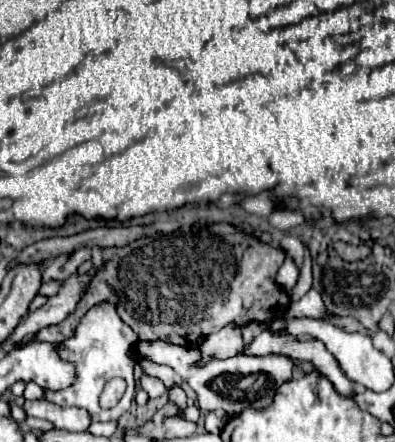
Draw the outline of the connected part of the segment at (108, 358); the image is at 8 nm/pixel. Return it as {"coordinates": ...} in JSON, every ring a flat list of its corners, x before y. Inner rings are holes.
{"coordinates":[[97,304,97,308,91,308,81,322,77,324,75,332,71,338,63,340,57,344,57,352,61,360,73,362,75,364,75,382,69,388,63,390,43,390,43,396,47,402,53,402,57,406,75,406,83,408,89,412,91,420,99,422,109,422,109,420,119,420,131,406,133,396,135,396,135,382,133,382,133,368,137,364,137,334,109,308,109,304],[111,378,125,378,127,380,127,390,119,404,111,410,103,410,99,406,99,396,103,392,103,386]]}

